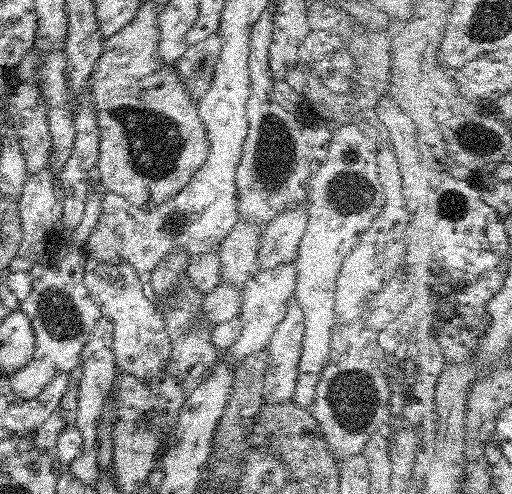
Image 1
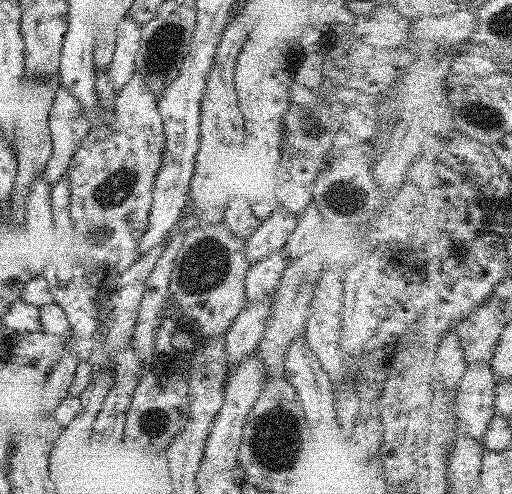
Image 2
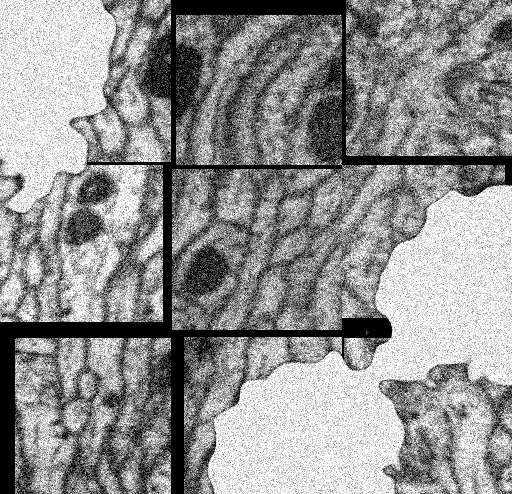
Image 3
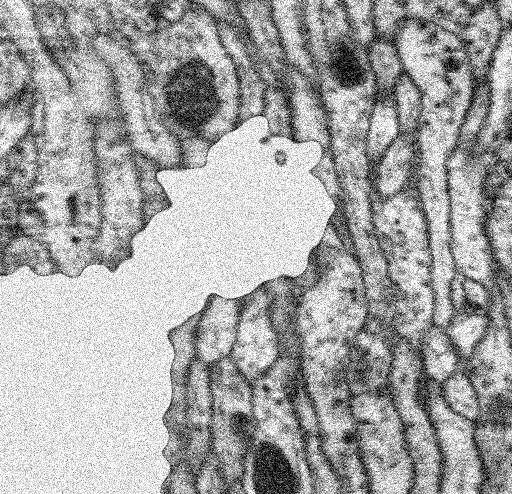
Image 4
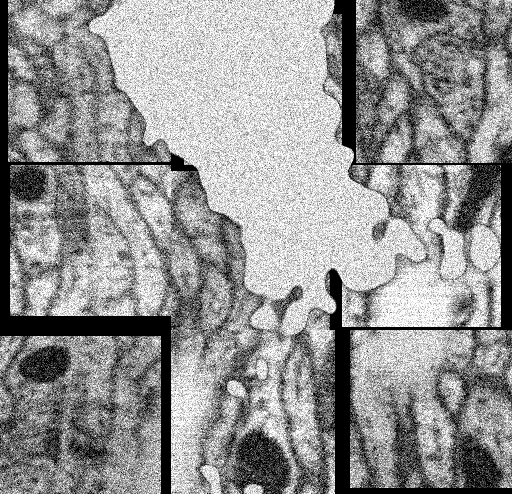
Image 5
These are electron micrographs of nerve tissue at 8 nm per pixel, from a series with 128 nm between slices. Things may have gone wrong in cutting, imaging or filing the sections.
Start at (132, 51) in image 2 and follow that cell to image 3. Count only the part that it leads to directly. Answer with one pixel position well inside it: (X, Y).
(131, 103)

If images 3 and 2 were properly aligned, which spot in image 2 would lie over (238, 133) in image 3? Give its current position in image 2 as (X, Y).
(226, 105)

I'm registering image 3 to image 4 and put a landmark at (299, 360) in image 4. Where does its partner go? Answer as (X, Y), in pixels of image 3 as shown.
(228, 350)

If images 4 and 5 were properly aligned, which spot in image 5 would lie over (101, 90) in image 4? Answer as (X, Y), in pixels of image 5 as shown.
(97, 99)

